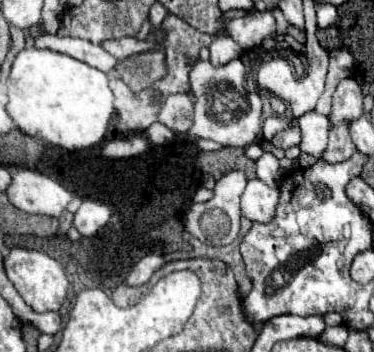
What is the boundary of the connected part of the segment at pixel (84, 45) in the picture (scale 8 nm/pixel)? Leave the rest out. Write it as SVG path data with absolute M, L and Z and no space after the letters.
M42 35L34 41L36 47L42 49L52 49L52 51L60 51L66 53L74 59L80 59L84 63L88 63L90 67L96 67L104 73L110 73L116 69L118 59L114 55L110 55L108 51L102 49L102 45L94 45L90 41L84 39L74 39L74 37L58 37L58 35Z

